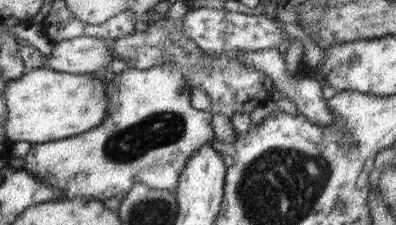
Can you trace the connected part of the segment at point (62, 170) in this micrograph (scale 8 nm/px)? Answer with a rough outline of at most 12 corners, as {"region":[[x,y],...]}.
{"region":[[125,68],[99,126],[31,144],[64,199],[175,189],[215,137],[181,69]]}

